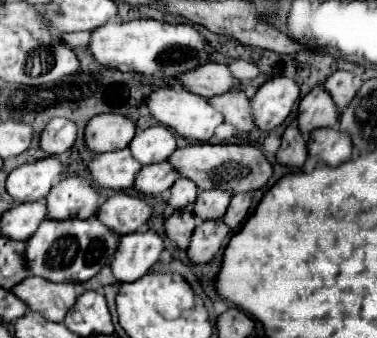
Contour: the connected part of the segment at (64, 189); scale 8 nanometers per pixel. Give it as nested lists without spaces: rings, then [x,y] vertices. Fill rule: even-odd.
[[[69,176],[57,182],[45,196],[47,216],[53,220],[91,218],[99,208],[97,190],[81,176]]]

